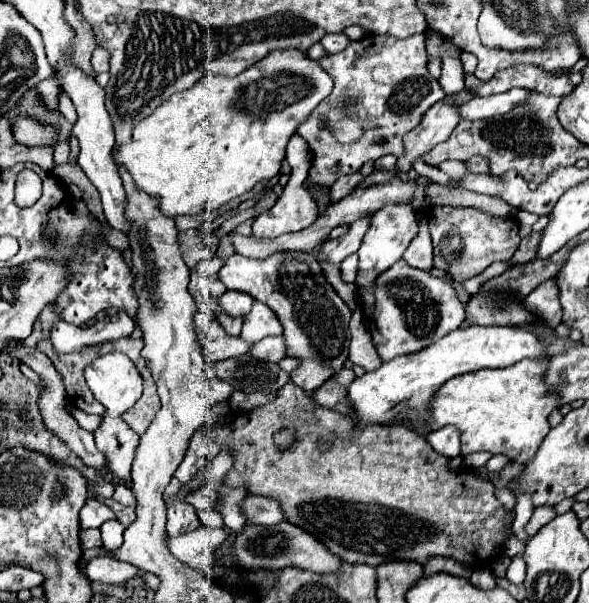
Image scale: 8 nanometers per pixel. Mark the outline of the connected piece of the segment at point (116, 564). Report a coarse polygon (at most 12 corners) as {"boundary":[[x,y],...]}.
{"boundary":[[94,557],[82,571],[90,581],[122,583],[138,575],[130,563]]}

